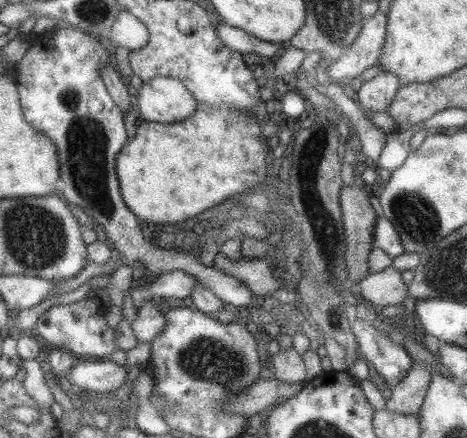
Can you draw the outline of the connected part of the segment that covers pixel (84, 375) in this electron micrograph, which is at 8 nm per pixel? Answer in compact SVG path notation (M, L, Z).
M81 359L67 374L75 389L96 394L112 395L126 382L123 366L106 359Z

